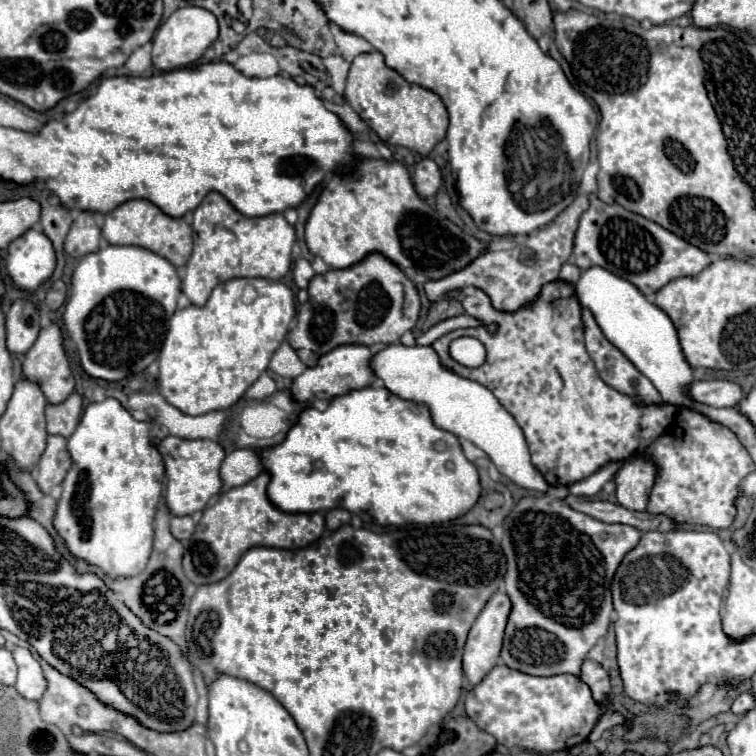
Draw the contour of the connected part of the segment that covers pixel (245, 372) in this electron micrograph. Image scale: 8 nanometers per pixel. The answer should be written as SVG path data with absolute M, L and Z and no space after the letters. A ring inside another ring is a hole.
M234 278L218 284L206 306L176 310L170 318L170 332L166 334L160 352L160 372L156 378L158 392L168 404L188 416L230 408L268 368L294 314L294 294L282 282ZM248 286L256 292L252 302L246 302Z

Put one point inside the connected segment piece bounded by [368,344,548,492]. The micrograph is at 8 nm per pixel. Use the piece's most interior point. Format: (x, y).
(467, 409)

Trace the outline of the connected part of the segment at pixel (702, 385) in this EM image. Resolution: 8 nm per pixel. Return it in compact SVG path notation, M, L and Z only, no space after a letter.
M708 380L708 382L692 382L690 396L696 402L704 402L716 408L738 408L746 398L740 384L730 380Z

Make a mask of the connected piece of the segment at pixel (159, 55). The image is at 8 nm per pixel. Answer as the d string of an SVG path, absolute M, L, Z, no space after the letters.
M186 6L178 8L154 34L152 38L152 64L158 70L174 70L188 66L196 62L204 50L218 38L218 22L212 12L198 8L198 6Z

